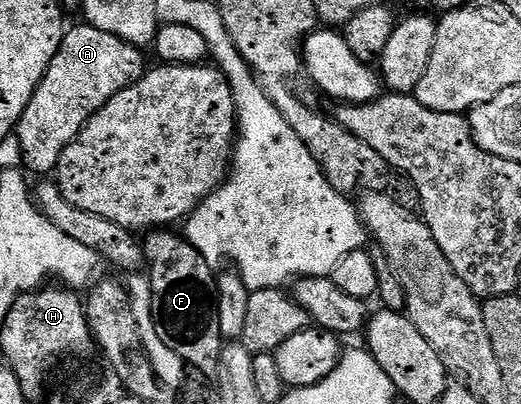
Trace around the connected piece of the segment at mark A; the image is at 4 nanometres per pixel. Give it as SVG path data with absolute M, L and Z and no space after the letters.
M79 22L76 28L68 27L63 33L63 45L19 119L17 135L21 142L22 167L28 173L36 172L36 177L50 177L58 169L61 154L65 154L93 114L148 71L149 63L143 56L146 56L144 49L117 38L117 34L97 30L89 23Z

